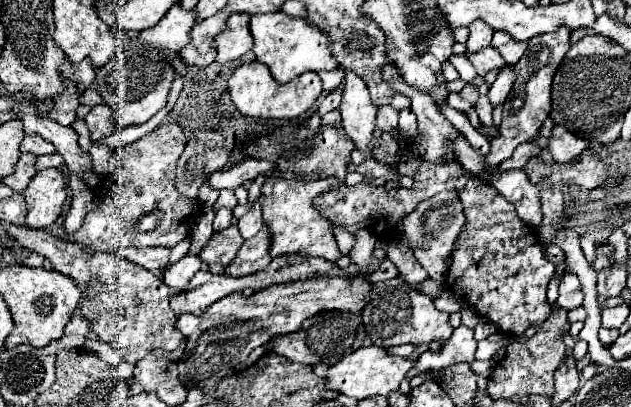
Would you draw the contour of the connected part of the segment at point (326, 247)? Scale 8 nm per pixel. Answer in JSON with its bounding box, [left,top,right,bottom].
[262,177,338,261]

